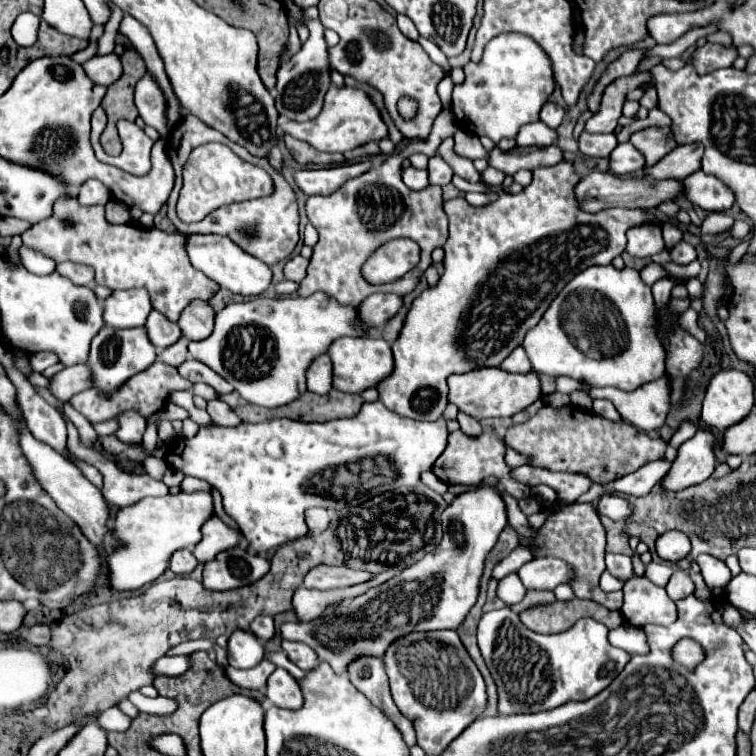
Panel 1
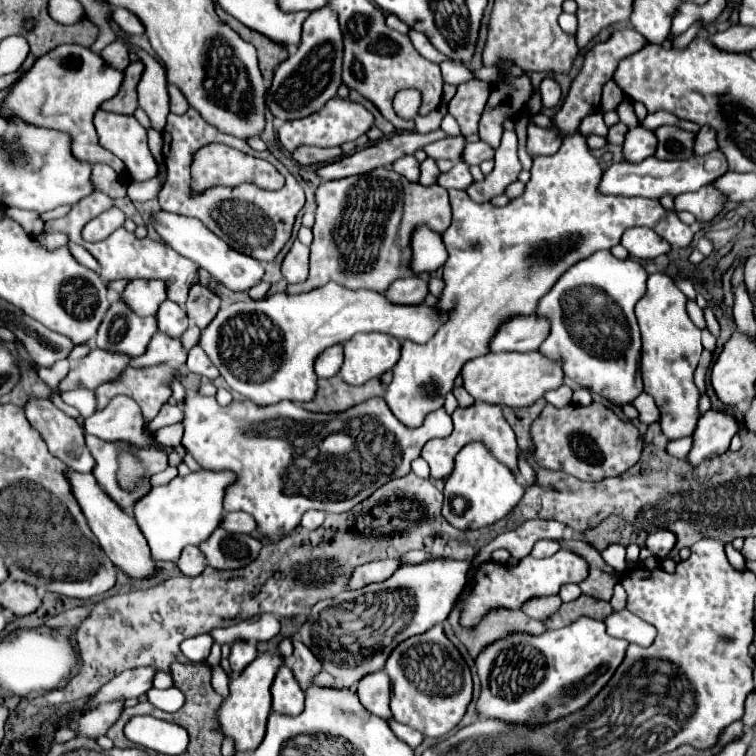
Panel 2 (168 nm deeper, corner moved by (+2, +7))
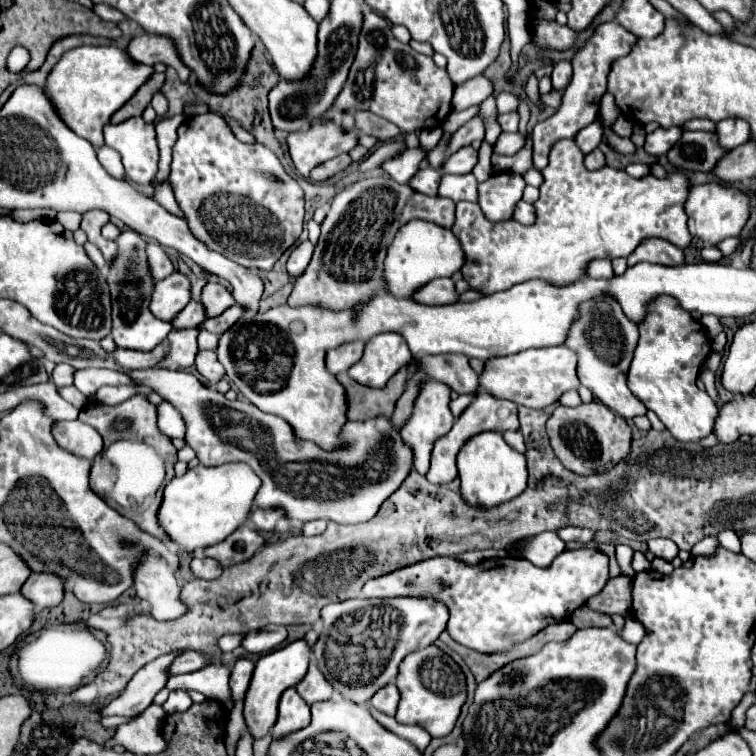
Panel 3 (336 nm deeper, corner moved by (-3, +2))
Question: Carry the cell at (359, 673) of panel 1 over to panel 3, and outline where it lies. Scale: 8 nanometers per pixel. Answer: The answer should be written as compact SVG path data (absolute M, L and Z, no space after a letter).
M390 682L388 686L384 686L382 690L378 690L372 698L372 706L388 716L394 716L396 714L396 708L398 708L398 688L394 682Z

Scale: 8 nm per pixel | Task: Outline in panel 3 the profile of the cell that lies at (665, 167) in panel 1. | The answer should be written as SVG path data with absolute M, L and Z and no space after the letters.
M728 118L728 120L720 120L718 122L718 138L720 138L720 144L726 148L726 150L732 150L736 146L742 146L744 142L750 140L750 126L746 120L734 120L734 118Z

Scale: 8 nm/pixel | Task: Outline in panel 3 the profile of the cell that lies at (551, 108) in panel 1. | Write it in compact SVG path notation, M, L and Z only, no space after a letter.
M560 60L552 70L552 86L554 86L554 90L566 88L570 78L572 78L572 64L568 60Z

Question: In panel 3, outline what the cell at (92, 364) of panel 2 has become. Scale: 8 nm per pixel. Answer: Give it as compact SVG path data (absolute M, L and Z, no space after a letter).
M162 342L162 344L158 344L158 346L156 346L154 350L150 350L150 352L118 348L114 354L116 354L116 362L120 362L120 366L130 368L130 370L146 370L146 368L152 368L152 366L156 366L158 362L164 360L166 348L168 348L168 342Z

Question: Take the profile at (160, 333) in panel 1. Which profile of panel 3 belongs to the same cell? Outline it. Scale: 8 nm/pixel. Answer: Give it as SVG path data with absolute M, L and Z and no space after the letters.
M192 300L174 320L174 328L192 328L192 326L200 326L206 318L206 312L204 312L204 304L202 302L196 302Z

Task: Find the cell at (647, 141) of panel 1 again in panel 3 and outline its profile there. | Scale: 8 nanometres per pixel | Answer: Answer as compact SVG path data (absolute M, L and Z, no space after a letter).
M684 132L668 152L672 166L692 172L712 172L728 150L720 146L716 132Z

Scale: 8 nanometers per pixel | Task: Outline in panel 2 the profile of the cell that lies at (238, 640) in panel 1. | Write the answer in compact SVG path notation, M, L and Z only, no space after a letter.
M235 641L231 645L231 655L229 655L229 663L231 663L231 671L233 673L241 673L249 663L253 663L253 659L257 657L257 647L249 641Z

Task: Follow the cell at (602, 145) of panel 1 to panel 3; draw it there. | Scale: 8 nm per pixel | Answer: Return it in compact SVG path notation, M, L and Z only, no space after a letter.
M596 148L596 150L592 150L586 158L584 158L584 166L588 168L588 170L598 170L600 166L604 166L606 162L604 162L604 154Z

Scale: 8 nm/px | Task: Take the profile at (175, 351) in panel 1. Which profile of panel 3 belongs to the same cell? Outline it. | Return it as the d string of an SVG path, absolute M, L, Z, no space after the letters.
M200 330L200 334L198 334L200 350L216 350L218 340L220 340L220 336L218 336L218 334L212 334L212 332L208 332L208 330Z

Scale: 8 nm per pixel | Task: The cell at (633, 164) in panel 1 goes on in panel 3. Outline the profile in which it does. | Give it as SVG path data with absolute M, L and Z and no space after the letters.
M670 126L670 128L658 128L652 134L646 136L646 144L644 150L652 156L662 156L666 154L682 136L682 128L680 126Z

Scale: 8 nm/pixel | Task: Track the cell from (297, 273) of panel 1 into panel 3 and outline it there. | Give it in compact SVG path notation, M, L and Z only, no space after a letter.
M306 240L290 254L290 258L288 258L290 276L296 278L298 274L302 274L302 270L306 270L306 266L308 266L308 262L312 258L312 250L314 250L314 244L310 240Z

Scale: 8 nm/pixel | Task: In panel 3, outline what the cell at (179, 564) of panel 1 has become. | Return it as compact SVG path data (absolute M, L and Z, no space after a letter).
M202 550L194 552L194 560L192 560L192 572L196 578L204 578L204 580L214 580L222 574L222 564L204 556Z

